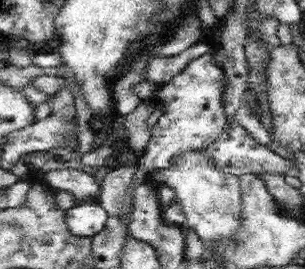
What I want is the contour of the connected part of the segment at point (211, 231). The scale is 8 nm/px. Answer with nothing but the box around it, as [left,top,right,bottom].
[150,147,240,238]

